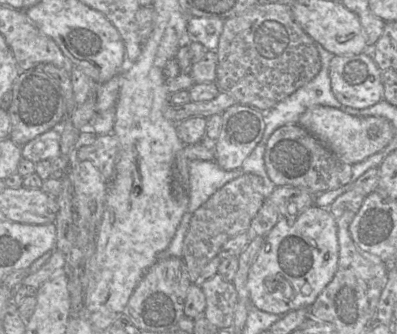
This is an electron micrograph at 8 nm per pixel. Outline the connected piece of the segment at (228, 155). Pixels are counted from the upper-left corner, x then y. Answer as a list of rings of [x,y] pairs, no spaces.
[[[237,103],[221,115],[221,129],[214,142],[214,161],[226,171],[239,169],[262,139],[265,130],[263,113]]]

